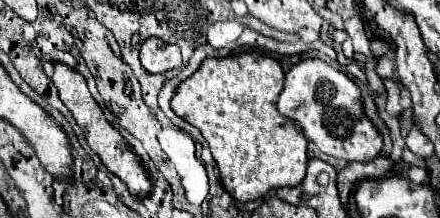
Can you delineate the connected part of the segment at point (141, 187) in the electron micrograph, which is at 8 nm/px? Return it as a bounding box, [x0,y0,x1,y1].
[52,63,152,197]

